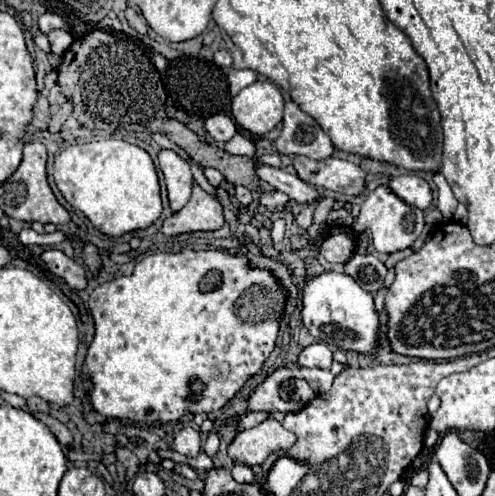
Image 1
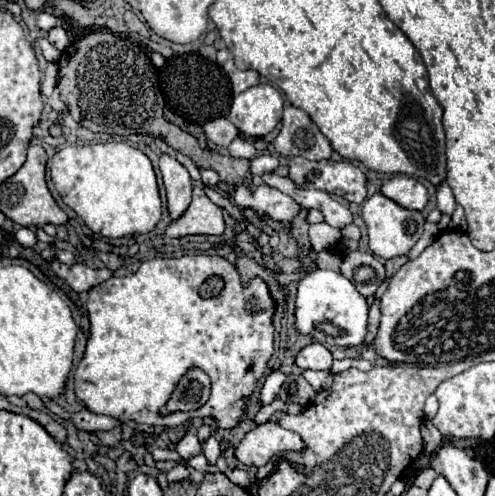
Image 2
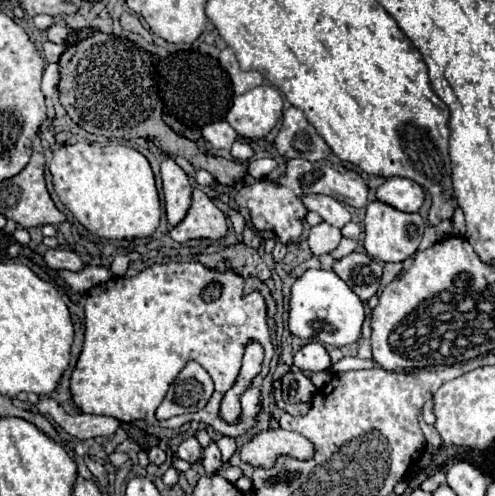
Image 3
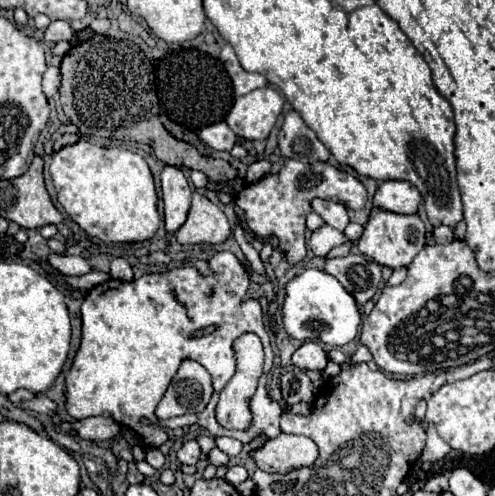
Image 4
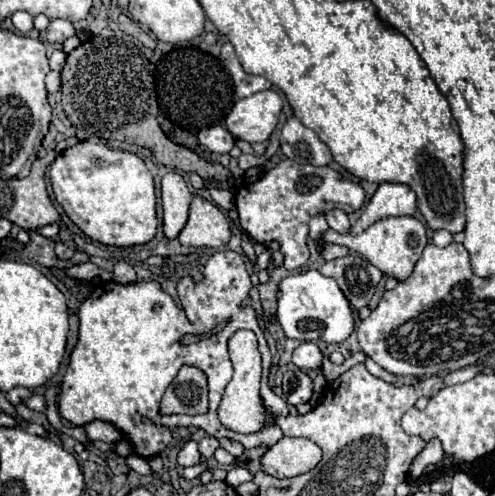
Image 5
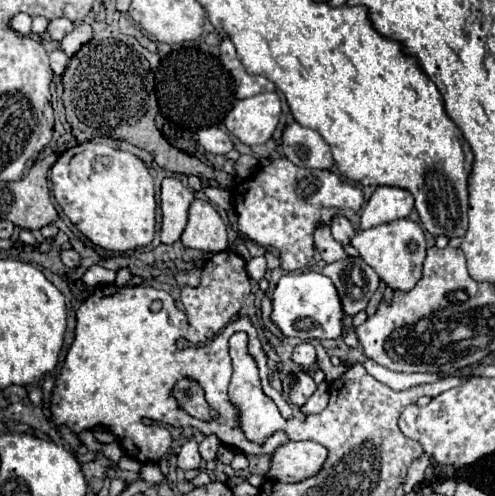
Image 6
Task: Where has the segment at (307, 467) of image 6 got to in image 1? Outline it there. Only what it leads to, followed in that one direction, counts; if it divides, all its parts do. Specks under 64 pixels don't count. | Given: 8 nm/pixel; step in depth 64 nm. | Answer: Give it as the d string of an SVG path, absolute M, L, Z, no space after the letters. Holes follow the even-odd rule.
M268 416L258 426L238 432L228 444L228 456L236 464L260 466L272 452L288 450L294 442L296 436L288 432L278 420Z

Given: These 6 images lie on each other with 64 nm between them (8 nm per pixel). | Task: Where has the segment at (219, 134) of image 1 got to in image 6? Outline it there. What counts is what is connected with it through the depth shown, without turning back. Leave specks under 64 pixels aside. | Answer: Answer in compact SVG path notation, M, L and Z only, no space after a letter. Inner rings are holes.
M210 126L210 128L202 128L196 133L197 141L212 154L228 154L234 146L230 136L218 128L218 126Z

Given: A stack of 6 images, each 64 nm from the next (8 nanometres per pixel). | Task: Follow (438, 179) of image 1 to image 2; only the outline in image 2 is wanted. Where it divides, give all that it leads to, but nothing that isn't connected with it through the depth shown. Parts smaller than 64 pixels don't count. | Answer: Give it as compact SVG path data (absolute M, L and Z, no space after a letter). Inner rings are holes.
M440 182L438 184L438 210L446 216L452 216L454 208L456 208L456 200L450 186L446 182Z

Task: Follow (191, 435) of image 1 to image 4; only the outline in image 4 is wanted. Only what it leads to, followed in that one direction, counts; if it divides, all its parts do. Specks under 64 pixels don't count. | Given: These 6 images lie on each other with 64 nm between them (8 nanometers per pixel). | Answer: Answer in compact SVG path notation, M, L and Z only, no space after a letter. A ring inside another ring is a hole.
M196 440L184 442L184 446L178 450L178 462L180 464L196 464L200 460L200 446Z

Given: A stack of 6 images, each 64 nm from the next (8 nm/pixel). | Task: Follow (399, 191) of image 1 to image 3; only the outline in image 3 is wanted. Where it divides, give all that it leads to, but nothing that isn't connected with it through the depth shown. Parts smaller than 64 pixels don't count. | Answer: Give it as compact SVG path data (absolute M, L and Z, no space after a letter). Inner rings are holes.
M388 178L376 194L378 200L402 210L402 212L418 212L424 204L424 190L420 184L408 178Z

